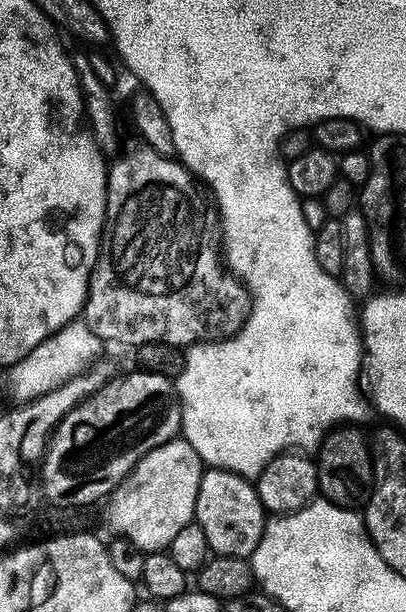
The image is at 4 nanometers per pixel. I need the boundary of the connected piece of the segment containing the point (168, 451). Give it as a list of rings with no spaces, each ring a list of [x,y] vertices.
[[[175,438],[156,446],[125,476],[122,483],[110,493],[106,504],[106,524],[115,537],[132,542],[141,552],[161,552],[169,549],[172,538],[184,526],[192,523],[196,510],[196,490],[200,490],[200,478],[204,471],[202,459],[192,450],[184,438]]]

